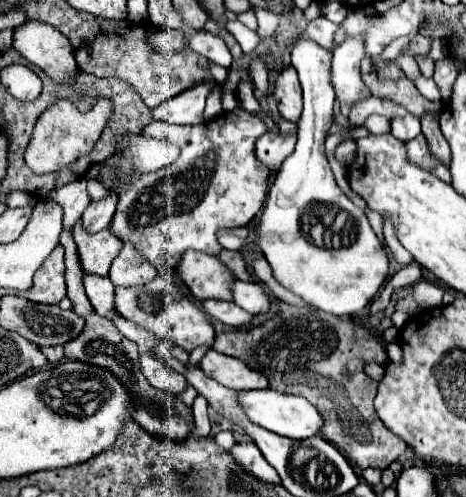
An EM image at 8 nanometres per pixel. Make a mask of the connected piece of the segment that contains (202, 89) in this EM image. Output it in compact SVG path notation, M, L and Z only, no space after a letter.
M199 83L185 89L177 97L161 103L157 109L153 109L155 119L163 119L173 125L197 125L203 121L203 109L205 99L215 89L211 83Z

